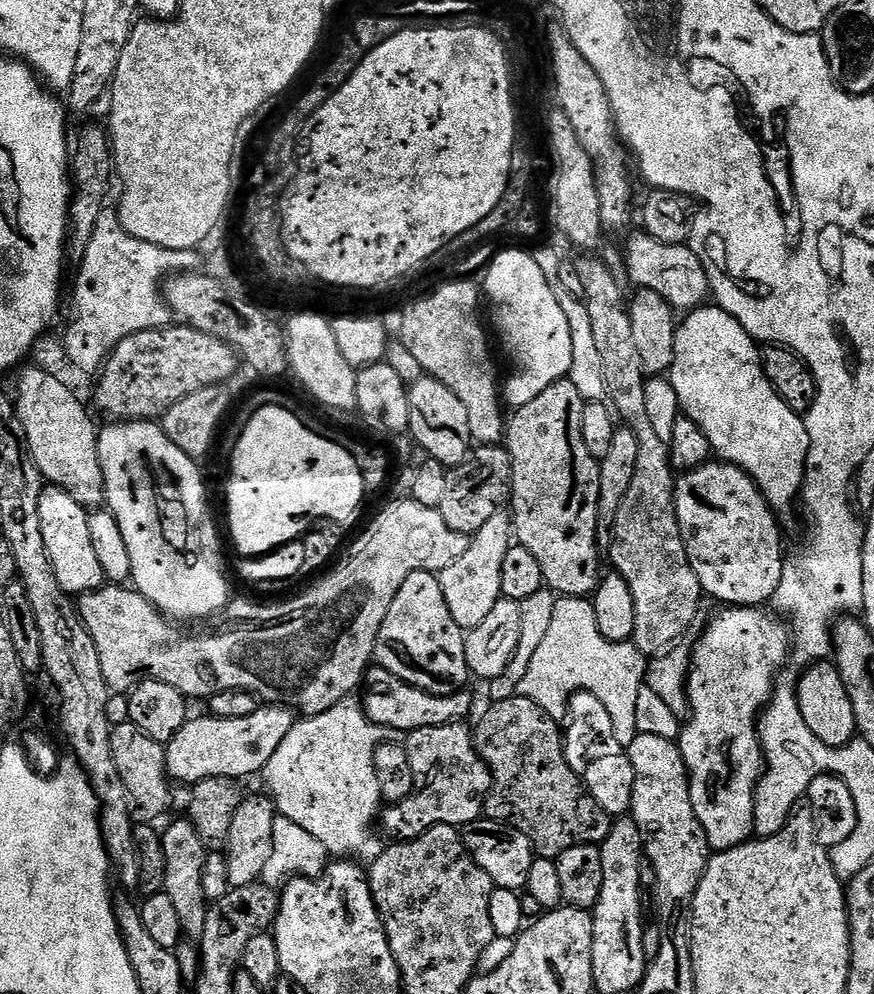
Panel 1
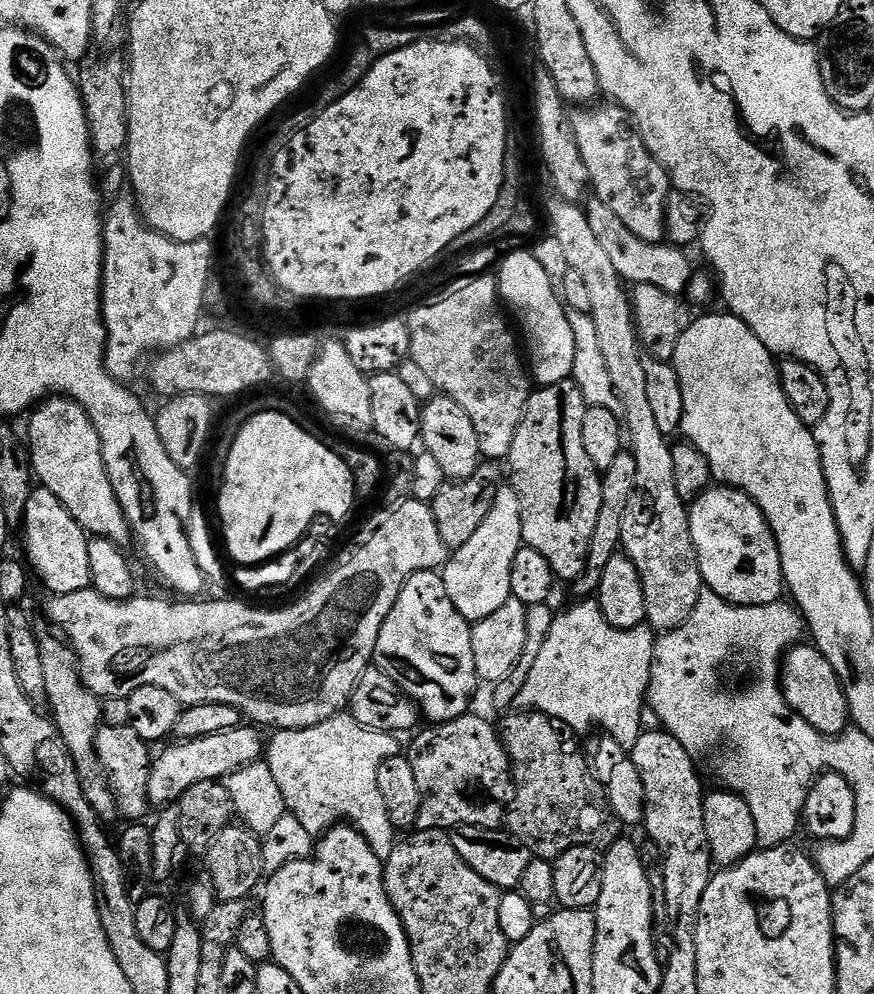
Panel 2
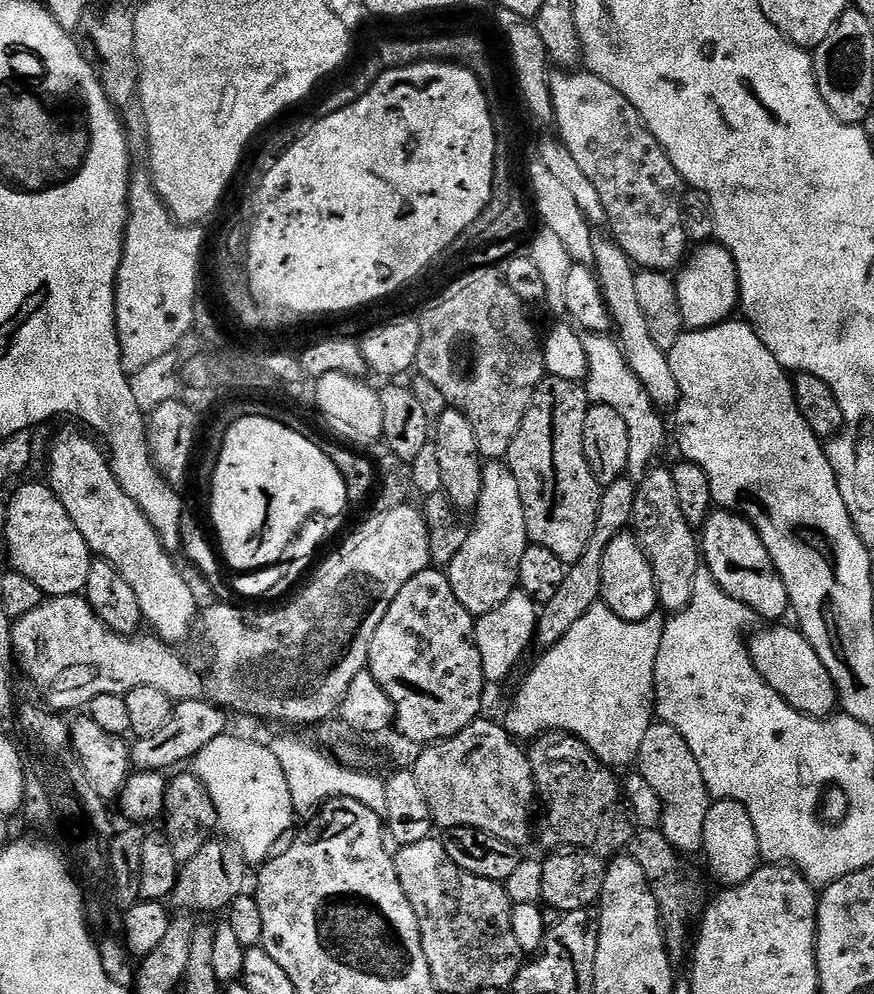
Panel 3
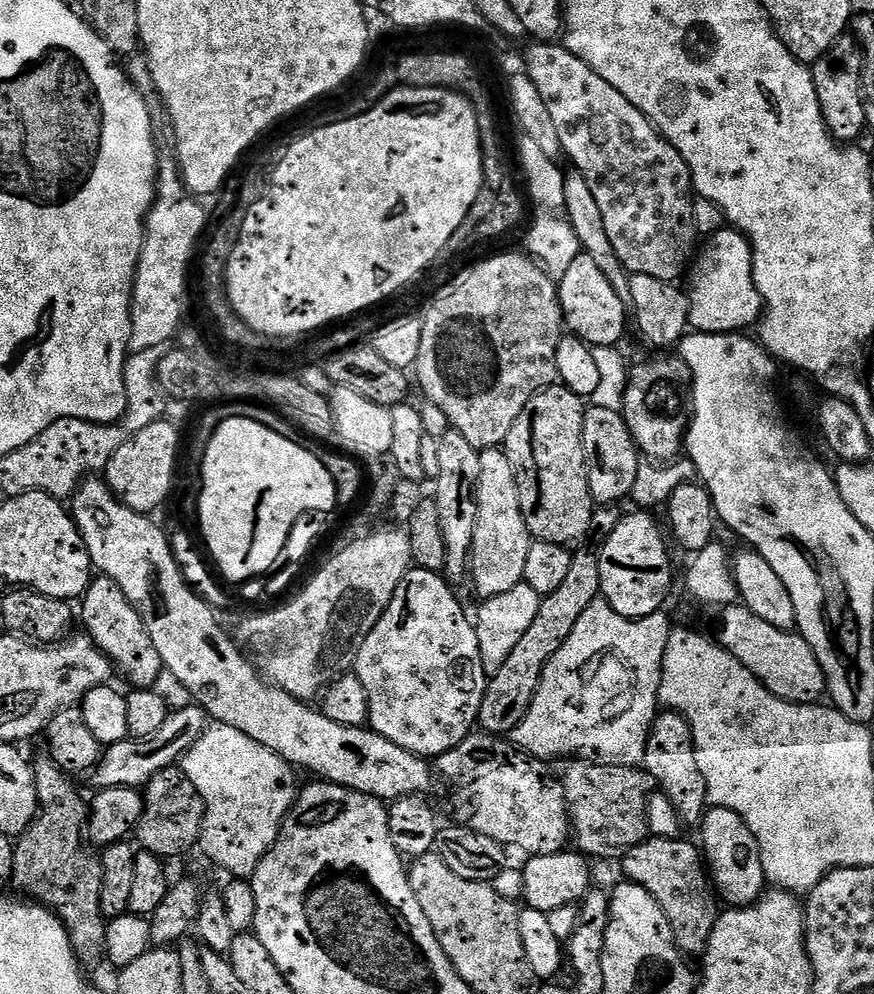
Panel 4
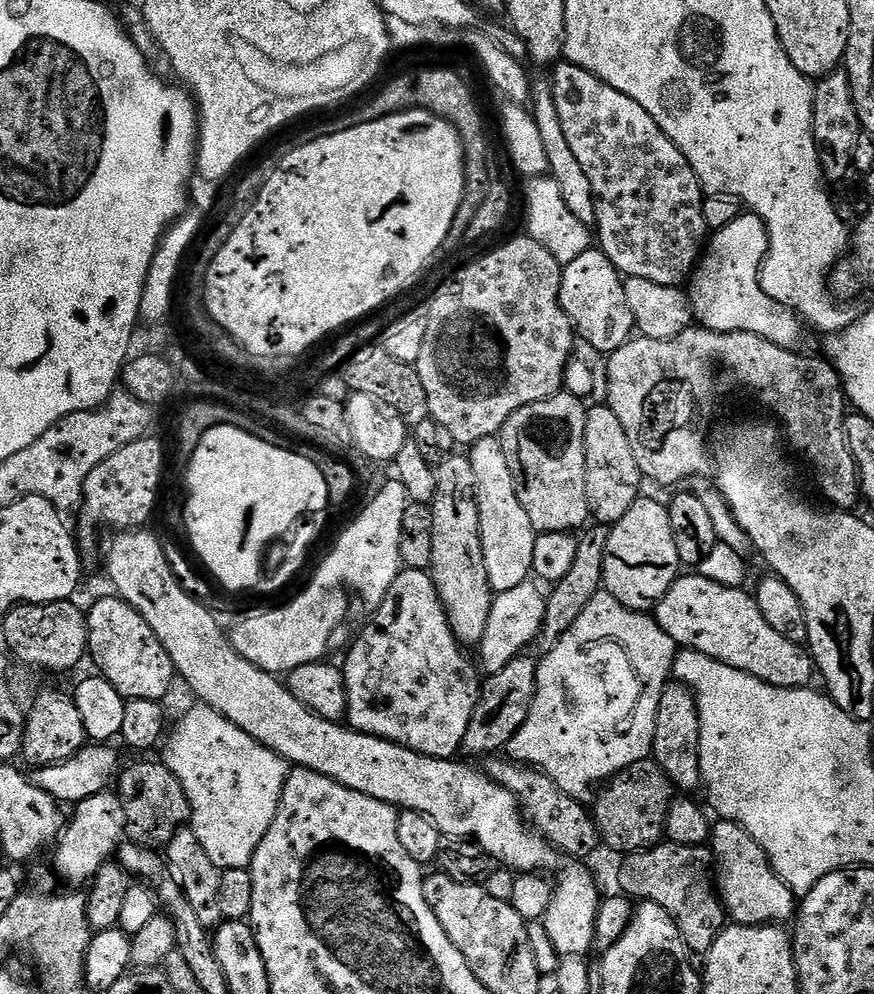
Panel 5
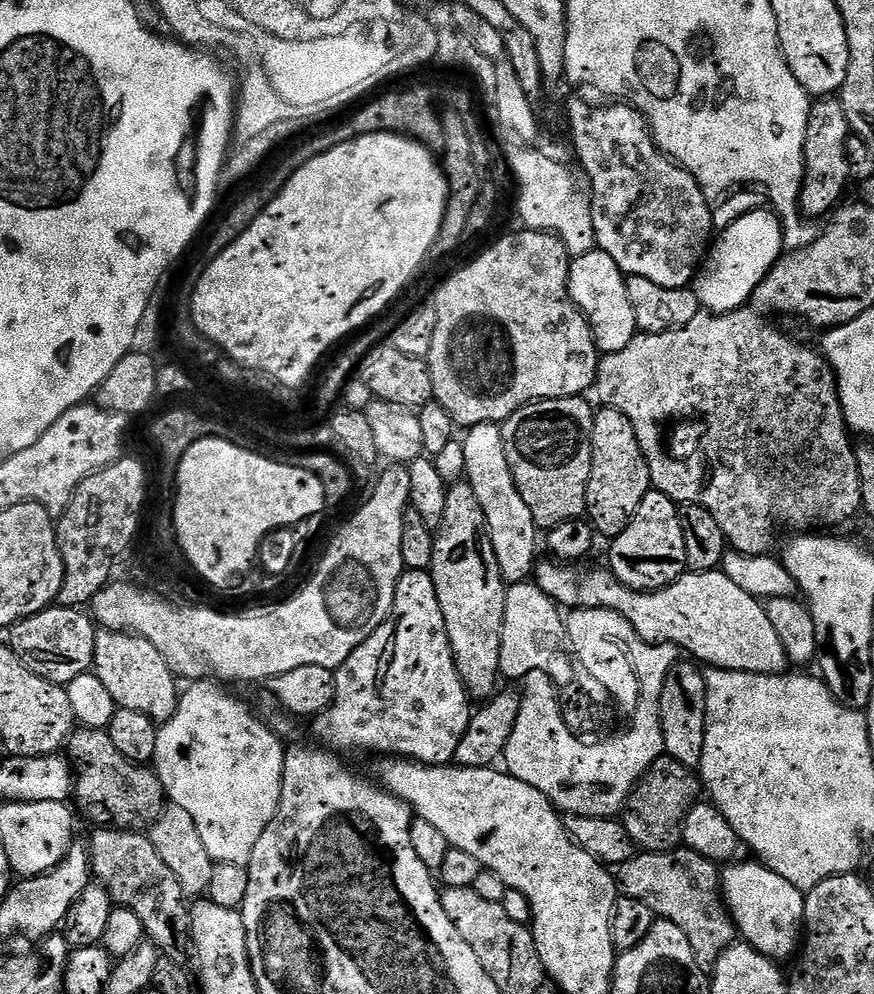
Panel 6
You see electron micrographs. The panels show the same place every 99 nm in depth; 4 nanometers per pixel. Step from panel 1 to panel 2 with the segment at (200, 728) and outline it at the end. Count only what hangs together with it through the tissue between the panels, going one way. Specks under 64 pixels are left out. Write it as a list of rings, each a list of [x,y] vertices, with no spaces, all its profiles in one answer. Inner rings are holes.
[[[241,726],[234,730],[222,730],[222,734],[210,734],[209,736],[194,738],[193,740],[180,740],[179,742],[175,742],[176,744],[169,743],[167,745],[169,748],[161,756],[157,755],[152,762],[150,786],[148,787],[149,805],[175,805],[182,798],[182,794],[186,794],[186,790],[190,790],[190,786],[198,786],[198,782],[206,782],[207,780],[223,781],[240,768],[257,763],[265,751],[266,744],[263,739],[260,741],[260,736],[255,731],[259,732],[255,727]]]

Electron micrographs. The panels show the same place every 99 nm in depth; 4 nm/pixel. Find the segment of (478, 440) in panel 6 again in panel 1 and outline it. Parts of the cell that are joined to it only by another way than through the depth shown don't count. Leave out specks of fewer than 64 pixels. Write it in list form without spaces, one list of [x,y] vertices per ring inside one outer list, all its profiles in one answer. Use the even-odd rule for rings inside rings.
[[[507,511],[494,514],[482,530],[478,530],[468,541],[466,554],[455,562],[450,562],[446,570],[439,572],[442,595],[446,597],[446,606],[450,606],[450,614],[454,622],[465,630],[478,626],[494,610],[494,606],[502,598],[502,562],[506,558],[506,550],[514,543],[512,518]]]

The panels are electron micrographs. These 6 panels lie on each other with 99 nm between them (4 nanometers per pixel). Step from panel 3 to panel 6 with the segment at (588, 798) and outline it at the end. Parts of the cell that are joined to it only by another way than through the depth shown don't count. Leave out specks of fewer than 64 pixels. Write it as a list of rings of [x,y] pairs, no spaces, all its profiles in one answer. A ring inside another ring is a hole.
[[[661,756],[628,795],[628,802],[622,813],[626,834],[630,834],[637,849],[645,852],[670,852],[679,849],[686,814],[701,796],[702,781],[699,775],[693,769],[674,762],[669,756]]]

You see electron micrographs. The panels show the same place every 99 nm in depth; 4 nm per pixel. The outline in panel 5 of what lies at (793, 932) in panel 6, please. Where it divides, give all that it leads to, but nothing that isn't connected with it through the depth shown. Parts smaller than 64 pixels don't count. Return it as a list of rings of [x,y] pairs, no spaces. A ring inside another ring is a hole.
[[[717,819],[710,828],[710,851],[714,861],[716,895],[720,897],[720,903],[724,906],[727,919],[732,924],[780,926],[785,923],[783,920],[791,921],[793,919],[798,908],[797,897],[788,889],[786,882],[782,882],[782,878],[778,878],[778,874],[772,869],[766,858],[762,846],[758,846],[758,842],[754,842],[754,838],[750,838],[750,834],[746,834],[746,830],[742,830],[742,826],[729,820]]]

